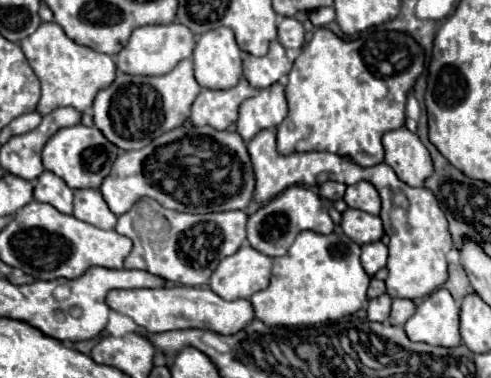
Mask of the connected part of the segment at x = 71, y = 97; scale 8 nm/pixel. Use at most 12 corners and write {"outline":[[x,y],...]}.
{"outline":[[43,22],[21,48],[37,112],[85,112],[115,80],[113,56]]}

